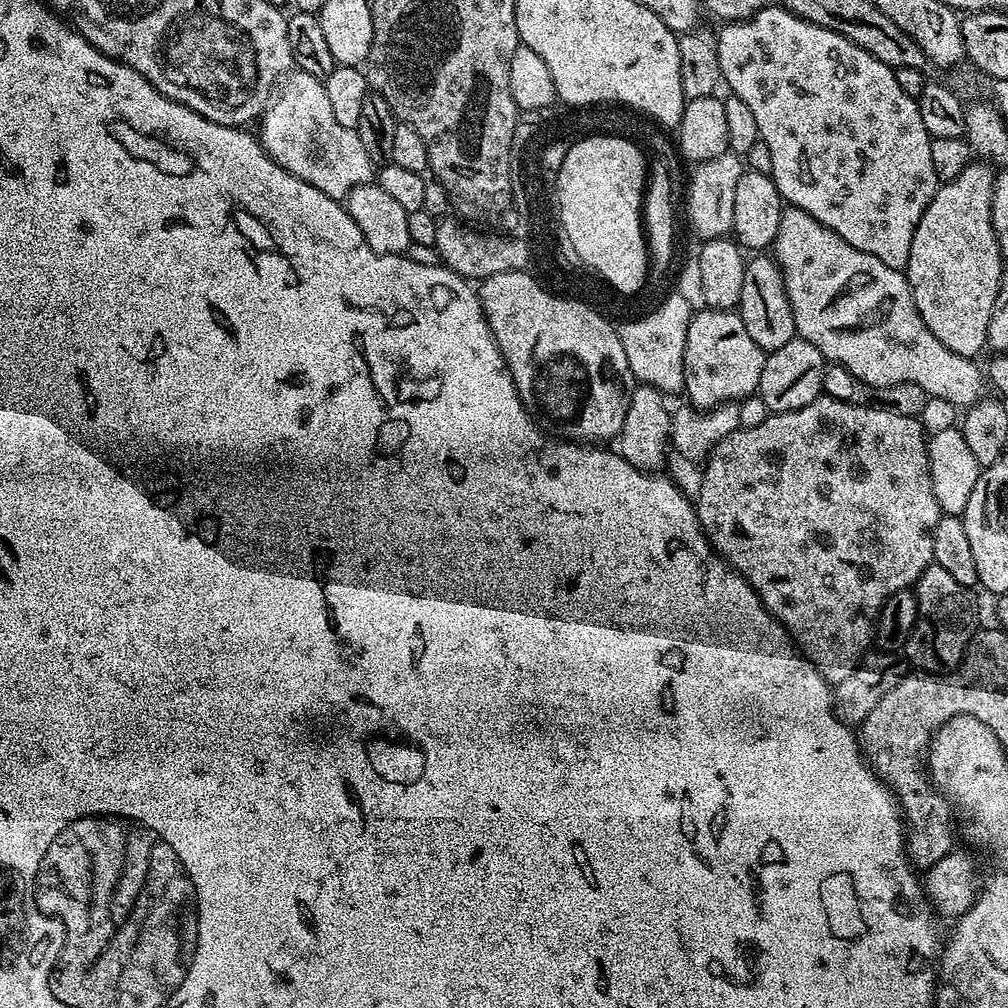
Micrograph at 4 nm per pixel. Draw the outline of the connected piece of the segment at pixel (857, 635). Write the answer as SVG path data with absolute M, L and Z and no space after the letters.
M821 394L817 400L810 402L810 406L802 406L802 410L771 413L766 422L762 422L762 426L739 427L736 431L729 431L725 435L728 437L717 439L707 457L708 465L703 465L702 490L694 497L694 507L700 527L719 559L733 572L743 576L745 582L758 594L768 615L784 625L795 647L822 673L825 680L839 682L847 678L865 659L864 651L868 644L870 648L873 643L874 621L882 606L894 593L915 585L922 570L933 563L932 531L942 513L934 498L926 433L919 419L891 412L889 408L847 404L844 400L835 400L828 395Z

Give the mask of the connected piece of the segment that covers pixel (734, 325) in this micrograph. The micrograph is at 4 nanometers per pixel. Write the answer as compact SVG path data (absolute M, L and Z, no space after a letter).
M705 307L703 311L697 311L693 315L688 327L684 355L684 392L689 396L688 400L693 408L711 410L722 404L739 402L759 389L766 354L760 349L758 342L754 342L754 338L746 334L746 326L742 322L739 311L709 307Z

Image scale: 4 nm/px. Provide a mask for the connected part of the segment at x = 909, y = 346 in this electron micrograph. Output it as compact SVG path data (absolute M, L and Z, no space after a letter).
M791 206L781 211L778 234L771 251L784 275L796 335L816 346L825 361L841 364L854 379L872 384L873 389L898 382L914 382L914 386L922 386L929 396L946 398L946 402L957 406L971 406L981 399L982 372L976 369L977 361L954 354L954 350L946 350L946 346L930 334L926 322L922 322L918 314L918 306L914 306L907 275L901 269L886 266L886 262L874 258L874 254L850 246L850 242L838 238L834 230L822 226L822 222L806 214L806 210Z

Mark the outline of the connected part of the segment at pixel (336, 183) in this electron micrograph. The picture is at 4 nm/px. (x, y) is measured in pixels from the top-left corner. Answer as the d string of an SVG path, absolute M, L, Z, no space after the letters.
M299 70L281 79L263 116L258 121L258 139L269 156L294 178L322 190L332 200L343 201L359 184L374 180L374 163L357 129L343 128L330 110L324 80Z

